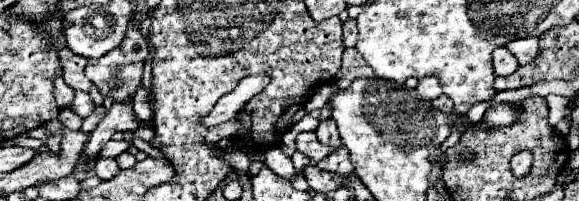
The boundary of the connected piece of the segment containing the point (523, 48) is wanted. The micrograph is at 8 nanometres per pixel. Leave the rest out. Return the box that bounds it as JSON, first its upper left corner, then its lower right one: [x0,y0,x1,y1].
[507,38,539,66]

